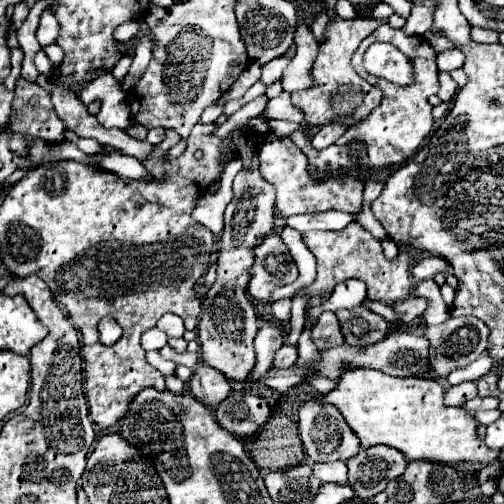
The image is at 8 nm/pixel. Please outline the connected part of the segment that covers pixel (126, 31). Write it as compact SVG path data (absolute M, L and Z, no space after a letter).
M139 18L139 20L132 20L131 22L121 24L117 27L117 30L114 32L114 38L119 43L125 42L124 36L121 35L133 35L133 37L138 33L139 31L139 23L144 21L143 18Z

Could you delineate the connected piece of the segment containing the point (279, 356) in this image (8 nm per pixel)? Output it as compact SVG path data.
M281 346L275 354L275 360L273 360L273 368L277 370L287 370L295 364L297 360L297 348L295 346Z

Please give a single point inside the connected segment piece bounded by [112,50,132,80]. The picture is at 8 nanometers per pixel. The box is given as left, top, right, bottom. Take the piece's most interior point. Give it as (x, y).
(122, 67)

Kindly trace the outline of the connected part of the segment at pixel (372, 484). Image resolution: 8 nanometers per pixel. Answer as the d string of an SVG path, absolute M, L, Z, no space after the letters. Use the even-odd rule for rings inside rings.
M371 446L347 460L349 486L359 498L371 498L379 494L379 482L391 482L399 478L405 468L405 456L391 446Z

